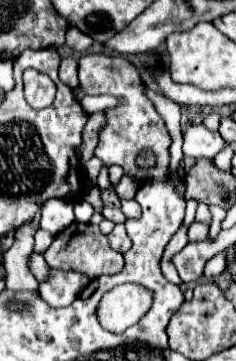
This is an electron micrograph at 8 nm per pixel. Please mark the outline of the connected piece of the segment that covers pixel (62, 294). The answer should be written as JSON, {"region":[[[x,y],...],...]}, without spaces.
{"region":[[[50,270],[50,276],[40,282],[40,296],[52,306],[62,308],[76,300],[76,290],[82,290],[90,282],[88,276],[80,272],[58,272]]]}

